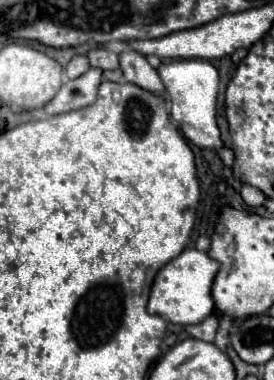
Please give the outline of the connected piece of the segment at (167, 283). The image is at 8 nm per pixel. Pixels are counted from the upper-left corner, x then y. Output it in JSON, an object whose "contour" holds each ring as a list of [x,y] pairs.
{"contour":[[[186,248],[180,256],[170,260],[158,274],[152,284],[150,300],[148,300],[148,312],[166,316],[172,324],[186,326],[186,324],[200,324],[214,312],[214,300],[212,300],[212,282],[218,274],[220,264],[212,260],[206,252],[200,252],[196,248]]]}

